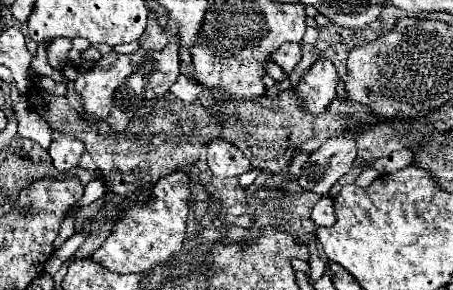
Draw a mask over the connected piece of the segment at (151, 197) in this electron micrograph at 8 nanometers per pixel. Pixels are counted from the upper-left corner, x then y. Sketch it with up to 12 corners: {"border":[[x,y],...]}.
{"border":[[176,170],[126,206],[92,260],[148,272],[180,252],[190,180]]}

